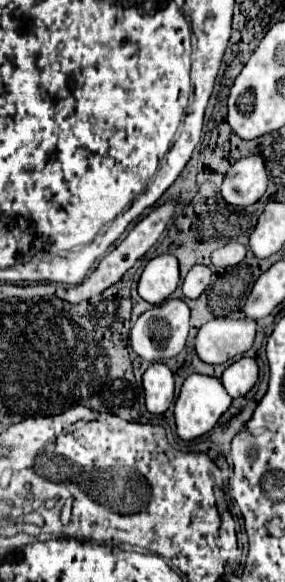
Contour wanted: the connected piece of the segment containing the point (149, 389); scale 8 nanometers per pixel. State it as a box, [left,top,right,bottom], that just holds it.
[143,362,175,414]

